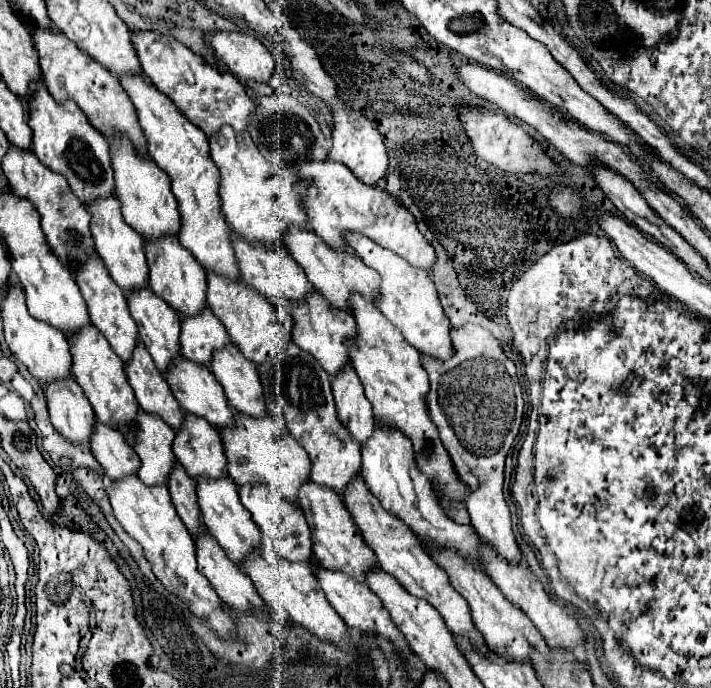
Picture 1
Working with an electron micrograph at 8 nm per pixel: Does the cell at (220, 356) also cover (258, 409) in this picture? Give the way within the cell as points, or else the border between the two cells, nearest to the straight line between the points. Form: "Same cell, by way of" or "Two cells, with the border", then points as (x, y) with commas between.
Same cell, by way of (246, 393), (250, 407)

